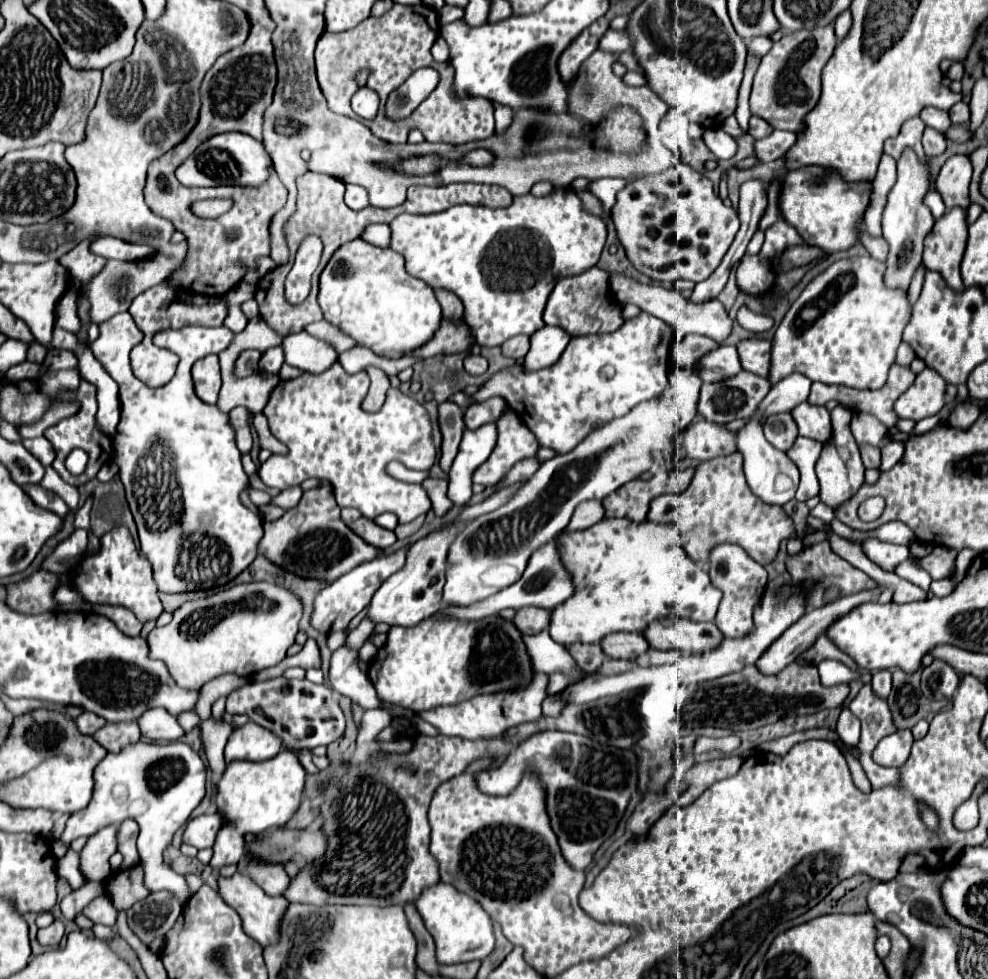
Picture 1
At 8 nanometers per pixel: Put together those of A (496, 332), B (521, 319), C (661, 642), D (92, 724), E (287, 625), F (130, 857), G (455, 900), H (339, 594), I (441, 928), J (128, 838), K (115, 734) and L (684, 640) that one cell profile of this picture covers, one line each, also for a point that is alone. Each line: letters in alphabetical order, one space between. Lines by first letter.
A B
C L
D
E
F J
G I
H
K

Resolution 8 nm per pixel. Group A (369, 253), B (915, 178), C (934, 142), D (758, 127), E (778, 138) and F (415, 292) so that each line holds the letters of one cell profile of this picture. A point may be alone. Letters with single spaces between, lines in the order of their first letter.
A F
B
C
D
E

